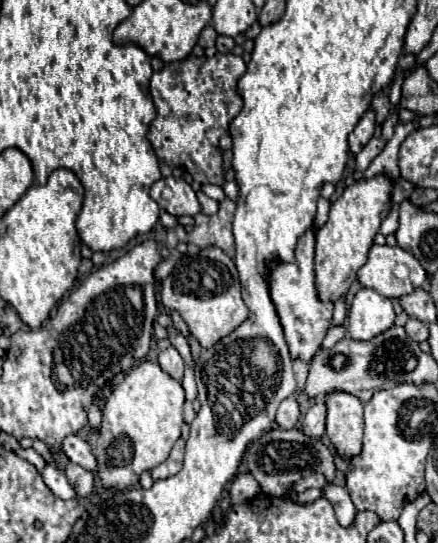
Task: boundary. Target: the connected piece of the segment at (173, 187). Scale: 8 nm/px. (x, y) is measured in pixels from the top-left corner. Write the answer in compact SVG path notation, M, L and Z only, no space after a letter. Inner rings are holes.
M172 175L162 177L160 181L154 183L150 195L154 197L154 201L158 201L158 205L162 205L164 211L168 211L174 217L182 215L194 217L196 213L200 213L200 203L196 199L196 193L184 179Z

